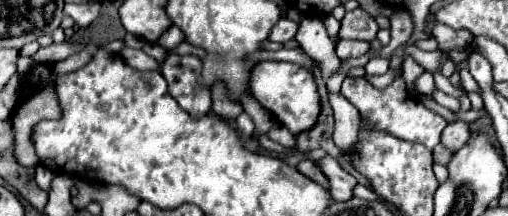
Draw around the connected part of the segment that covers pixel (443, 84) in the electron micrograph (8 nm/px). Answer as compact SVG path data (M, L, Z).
M439 67L434 73L434 79L435 79L435 84L437 85L437 88L439 90L442 90L443 92L452 95L454 97L459 98L463 93L466 93L465 91L461 91L456 89L454 86L451 85L449 82L449 79L444 77L441 74L441 67Z

